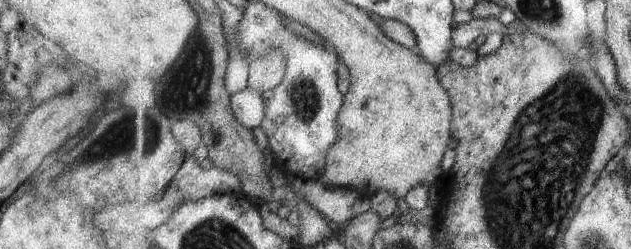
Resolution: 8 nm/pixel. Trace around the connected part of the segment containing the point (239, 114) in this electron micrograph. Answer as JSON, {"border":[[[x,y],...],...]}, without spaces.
{"border":[[[247,87],[244,91],[232,95],[232,107],[237,120],[244,127],[259,128],[266,115],[264,95],[259,91]]]}

